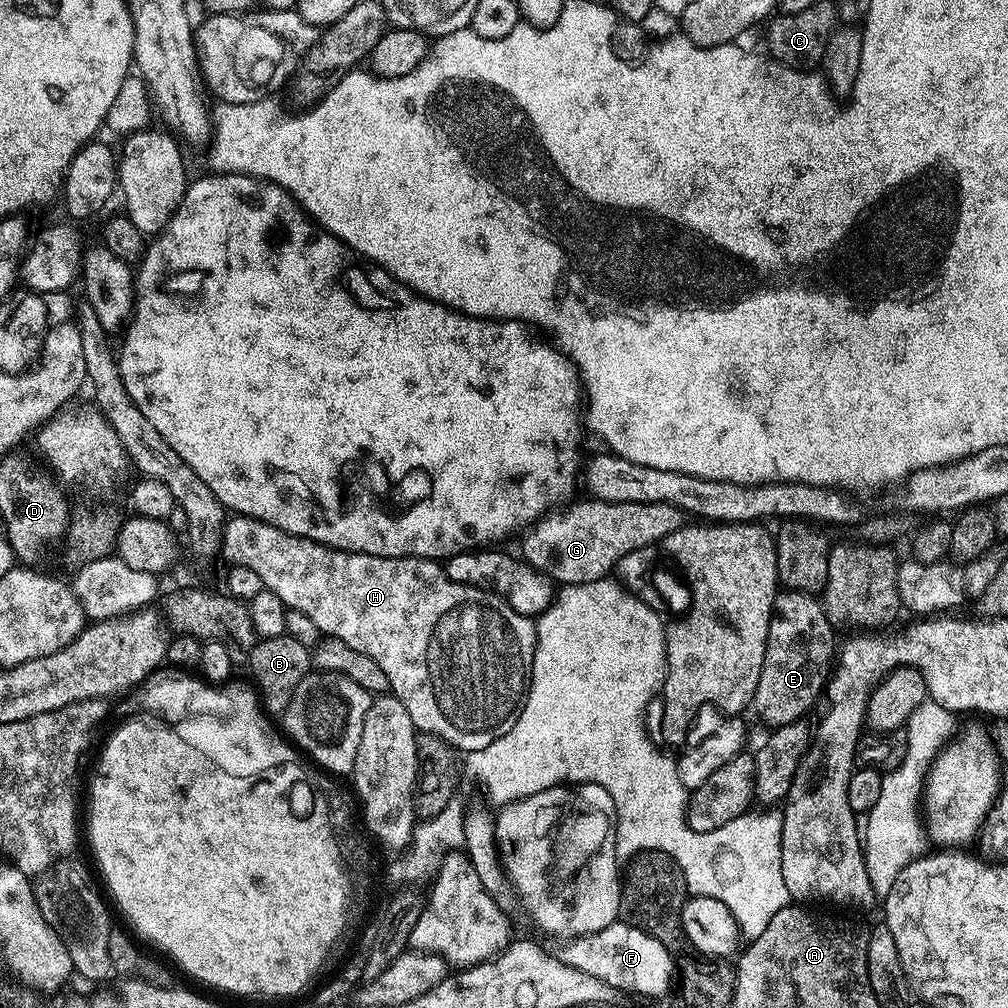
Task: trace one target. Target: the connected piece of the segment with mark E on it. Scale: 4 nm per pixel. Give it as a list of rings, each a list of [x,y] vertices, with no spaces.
[[[777,591],[776,601],[772,607],[772,621],[766,638],[766,658],[762,662],[762,678],[758,678],[758,690],[754,701],[754,709],[768,726],[779,726],[794,723],[807,717],[812,705],[817,703],[816,688],[820,687],[820,679],[829,679],[830,667],[838,639],[832,631],[834,625],[824,612],[821,601],[812,603],[811,592]]]

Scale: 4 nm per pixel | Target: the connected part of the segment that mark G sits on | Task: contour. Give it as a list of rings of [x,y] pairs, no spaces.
[[[591,498],[583,499],[578,501],[577,504],[569,503],[567,506],[557,507],[555,510],[541,516],[535,524],[531,525],[519,537],[519,539],[521,538],[520,552],[518,551],[519,559],[531,568],[537,568],[539,572],[545,572],[549,580],[560,586],[585,584],[586,582],[605,579],[620,563],[620,560],[626,558],[626,554],[630,554],[634,550],[659,545],[670,534],[674,534],[674,530],[684,527],[686,523],[685,513],[669,504],[602,502]]]

